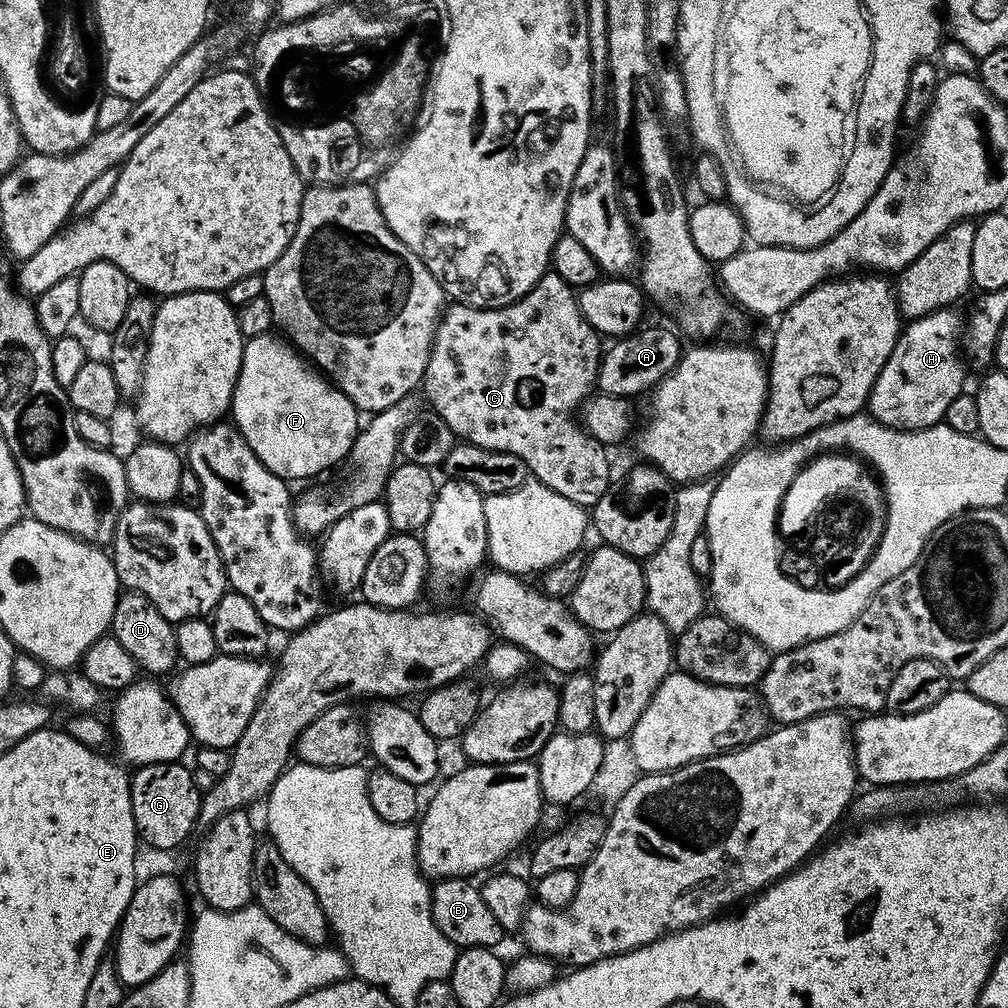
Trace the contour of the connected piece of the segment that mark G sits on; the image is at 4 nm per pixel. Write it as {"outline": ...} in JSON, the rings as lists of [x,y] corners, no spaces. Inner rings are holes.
{"outline":[[[184,762],[142,764],[131,773],[130,806],[136,835],[152,848],[176,848],[197,827],[202,793],[195,786],[193,769]]]}

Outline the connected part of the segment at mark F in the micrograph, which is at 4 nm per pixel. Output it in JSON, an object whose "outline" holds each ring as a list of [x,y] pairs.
{"outline":[[[276,334],[253,336],[245,339],[244,353],[242,354],[242,362],[240,363],[240,373],[236,379],[236,389],[232,395],[230,420],[234,427],[240,431],[242,438],[246,438],[250,450],[254,450],[254,454],[257,458],[262,461],[275,476],[280,476],[286,482],[293,482],[292,480],[308,480],[311,476],[316,476],[319,472],[324,472],[327,468],[334,467],[343,456],[345,459],[352,451],[352,443],[356,441],[356,433],[358,431],[356,416],[358,417],[358,410],[350,402],[350,398],[346,398],[346,394],[342,394],[331,380],[321,375],[301,353],[297,352],[296,349],[292,347],[287,339],[281,338]]]}

